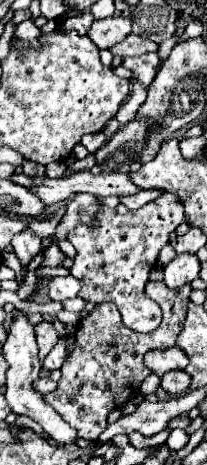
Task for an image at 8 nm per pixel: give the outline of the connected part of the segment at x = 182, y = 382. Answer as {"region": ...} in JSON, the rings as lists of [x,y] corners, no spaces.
{"region":[[[172,370],[172,372],[166,372],[162,378],[160,378],[160,386],[172,394],[172,396],[180,396],[186,392],[190,384],[190,376],[186,376],[184,370]]]}

